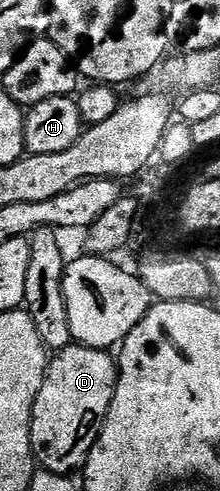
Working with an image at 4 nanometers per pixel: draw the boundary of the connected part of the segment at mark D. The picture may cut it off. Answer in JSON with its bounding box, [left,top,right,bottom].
[31,342,119,475]

